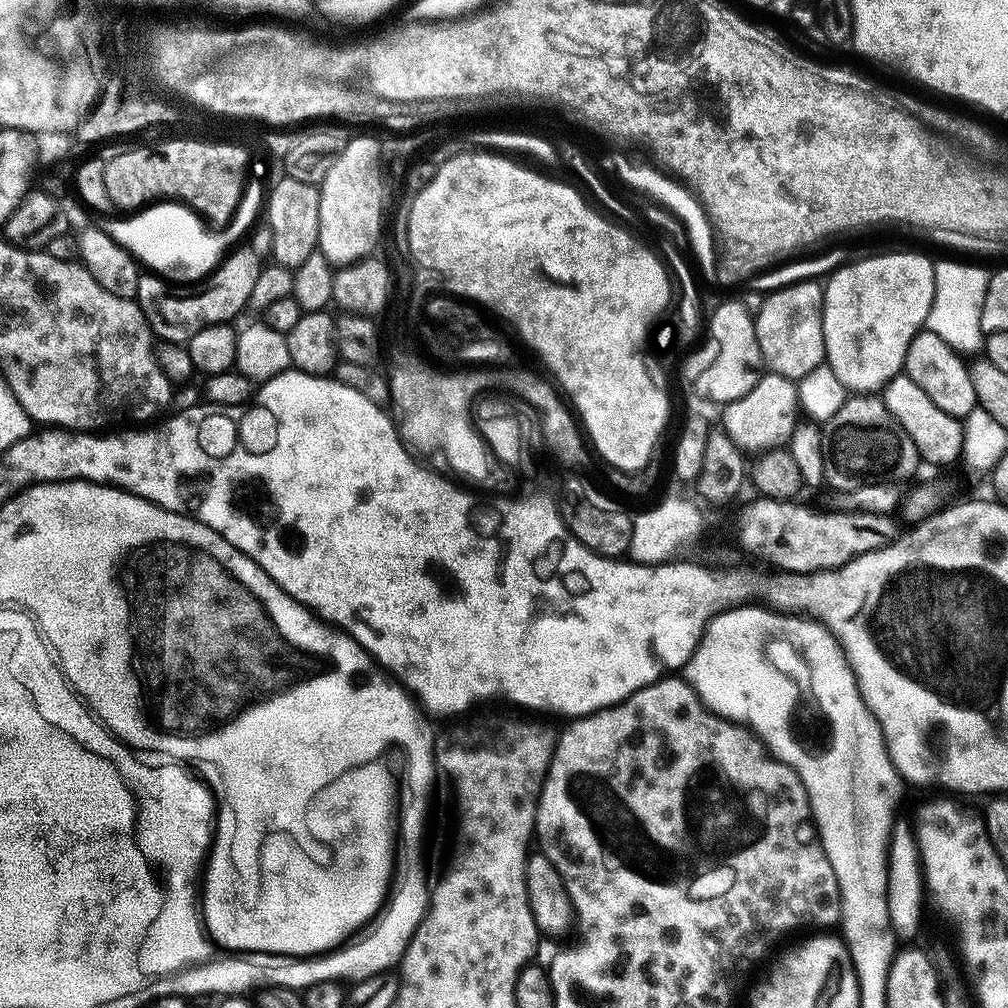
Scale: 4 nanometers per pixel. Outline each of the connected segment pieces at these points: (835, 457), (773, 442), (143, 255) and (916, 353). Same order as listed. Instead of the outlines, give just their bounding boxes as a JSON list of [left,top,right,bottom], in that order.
[[820,394,922,492],[722,374,800,454],[102,202,226,281],[903,330,977,418]]

